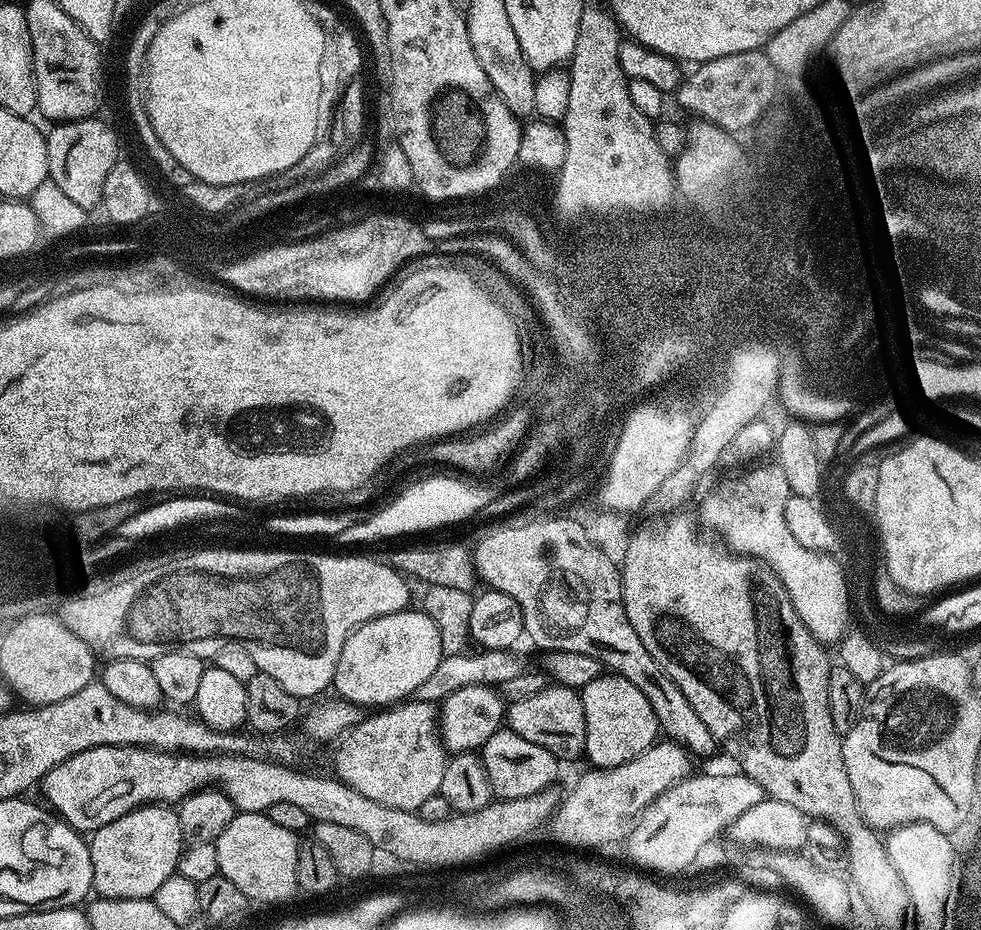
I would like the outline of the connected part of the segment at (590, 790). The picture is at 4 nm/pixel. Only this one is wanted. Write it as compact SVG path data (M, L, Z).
M664 738L650 745L645 752L630 758L617 768L592 768L572 788L568 797L559 801L550 820L550 828L564 844L574 850L604 848L607 844L627 841L632 825L639 820L662 793L670 790L693 771L693 757L687 748Z

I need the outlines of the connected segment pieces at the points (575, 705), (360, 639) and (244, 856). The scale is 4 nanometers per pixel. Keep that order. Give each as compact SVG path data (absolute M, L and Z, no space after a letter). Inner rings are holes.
M549 686L540 694L509 703L506 708L506 727L518 734L518 738L526 738L526 742L534 742L534 746L542 746L542 750L550 750L550 754L557 758L579 757L584 751L586 714L582 710L580 693L575 688Z
M405 610L385 616L376 616L370 622L358 626L348 634L332 679L334 692L341 696L339 698L341 701L359 706L364 710L383 710L407 701L413 694L419 693L426 678L430 678L430 674L434 674L438 662L445 657L442 641L438 639L438 626L434 626L434 622L428 617L427 612L412 611Z
M237 811L236 816L222 830L220 837L214 841L218 850L219 875L230 878L242 894L248 896L249 901L260 904L280 904L283 900L288 900L292 895L297 895L296 871L298 870L298 836L297 833L285 830L275 822L270 822L267 814L262 812L242 812Z

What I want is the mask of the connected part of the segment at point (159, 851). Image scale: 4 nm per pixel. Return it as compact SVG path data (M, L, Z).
M153 802L122 814L114 822L91 833L92 887L97 897L106 900L155 897L166 878L177 875L176 867L186 841L180 825L180 813L164 802Z

